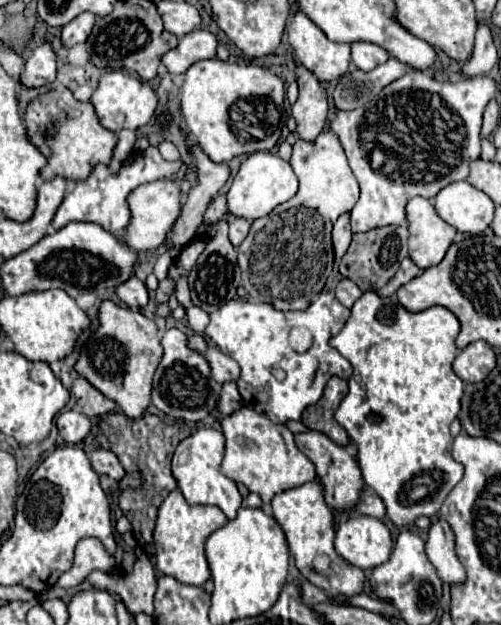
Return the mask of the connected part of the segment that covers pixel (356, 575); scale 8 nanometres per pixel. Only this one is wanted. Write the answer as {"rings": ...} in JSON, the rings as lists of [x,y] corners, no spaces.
{"rings":[[[309,481],[301,487],[293,487],[275,495],[271,507],[273,507],[273,517],[285,531],[289,551],[295,557],[295,565],[307,581],[311,581],[313,585],[317,585],[319,589],[327,591],[333,597],[337,595],[353,597],[363,593],[365,573],[359,567],[343,561],[343,557],[339,557],[339,553],[333,547],[335,521],[331,509],[323,499],[323,485],[319,481]]]}

